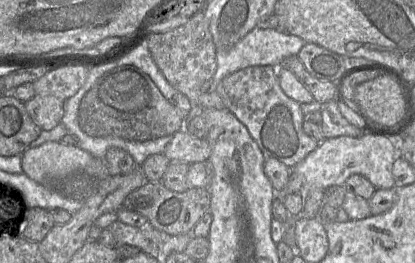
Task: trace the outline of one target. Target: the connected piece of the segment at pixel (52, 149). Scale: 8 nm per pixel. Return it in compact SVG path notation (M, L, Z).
M47 141L21 154L23 172L39 184L55 182L83 171L94 157L80 147Z

